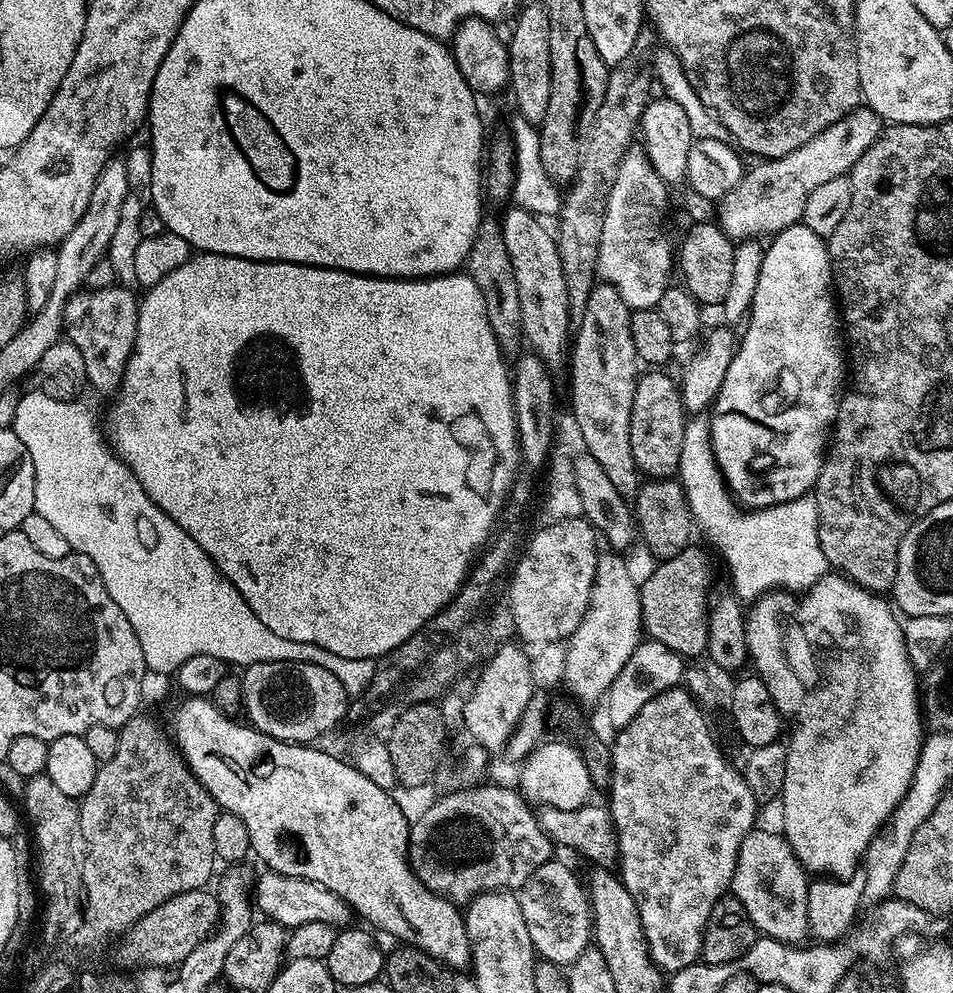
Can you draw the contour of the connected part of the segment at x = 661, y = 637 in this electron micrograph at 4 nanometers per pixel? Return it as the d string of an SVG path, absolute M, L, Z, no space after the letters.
M687 546L676 557L661 560L656 569L645 578L640 589L640 623L643 631L653 640L657 640L670 650L677 652L680 657L703 657L707 650L707 626L710 593L708 587L712 584L712 564L708 556L700 548Z

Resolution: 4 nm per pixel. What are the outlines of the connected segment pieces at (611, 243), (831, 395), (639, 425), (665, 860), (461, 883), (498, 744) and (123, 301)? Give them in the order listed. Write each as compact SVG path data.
M632 146L621 160L617 180L610 190L595 275L622 294L630 309L656 308L674 276L674 244L668 241L664 219L668 216L669 185L655 172L643 147Z
M803 222L792 224L771 237L772 245L764 248L762 266L758 270L758 286L754 290L752 307L743 325L744 337L739 337L732 353L732 361L726 370L726 378L722 378L722 386L715 400L710 405L712 416L708 420L708 437L712 440L712 453L720 472L724 475L724 483L732 493L737 505L748 510L769 508L796 500L800 496L809 495L816 487L816 479L824 465L826 449L836 422L836 411L840 409L842 389L846 384L846 352L842 347L842 320L838 315L838 304L834 299L834 281L832 263L828 257L828 245L825 237L814 234L810 226Z
M648 370L639 377L634 390L634 410L630 410L630 450L634 450L636 469L645 477L653 480L667 480L675 477L680 470L680 455L682 454L682 438L686 423L686 409L680 389L675 379L664 373L664 370Z
M684 686L666 689L664 693L651 698L650 702L642 706L642 710L635 714L633 720L625 728L615 733L616 742L611 745L613 756L612 785L606 792L606 807L612 814L612 827L616 829L616 855L618 857L618 875L620 881L630 890L630 898L638 906L638 918L644 927L644 937L650 958L660 967L660 971L671 974L682 970L686 966L697 963L701 959L702 938L704 927L710 918L710 910L714 910L714 902L718 902L726 895L734 878L735 866L739 860L740 847L748 832L757 827L756 808L758 802L754 794L750 794L750 786L746 786L743 775L728 765L726 757L720 753L714 737L708 733L708 724L700 713L701 707L693 699L691 693Z
M484 784L481 788L460 788L440 796L408 829L408 865L428 889L453 902L467 902L482 892L519 890L547 860L553 859L554 845L542 830L529 803L515 787Z
M506 644L481 667L481 674L464 704L462 716L467 732L485 751L501 751L516 729L526 706L532 700L536 687L531 666L523 647Z
M115 284L93 291L81 290L73 293L64 307L64 334L67 341L76 346L84 357L85 376L89 387L93 387L102 394L109 394L109 396L115 395L119 391L125 366L128 364L128 360L132 356L133 346L136 344L139 299L126 288L129 287Z

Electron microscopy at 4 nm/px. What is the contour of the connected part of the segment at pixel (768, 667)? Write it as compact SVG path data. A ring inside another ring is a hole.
M839 574L824 575L814 587L803 594L793 594L787 590L765 592L746 612L750 664L756 667L753 668L755 675L762 682L766 682L766 690L770 690L770 698L774 698L774 706L781 717L785 721L792 720L792 737L786 740L786 778L782 782L778 797L780 812L784 815L782 835L788 840L803 868L812 874L847 878L857 871L868 844L879 834L882 825L888 823L890 814L894 814L898 802L908 792L914 770L918 766L922 743L922 692L918 687L917 669L913 668L905 650L904 629L901 621L896 621L895 615L897 613L887 599L866 591L853 580Z

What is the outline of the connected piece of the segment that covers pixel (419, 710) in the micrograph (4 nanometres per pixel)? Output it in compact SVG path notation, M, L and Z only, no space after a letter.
M439 703L409 704L392 724L386 735L390 750L390 762L394 762L396 783L402 789L420 788L436 776L440 763L444 760L444 747L448 744L448 724Z

